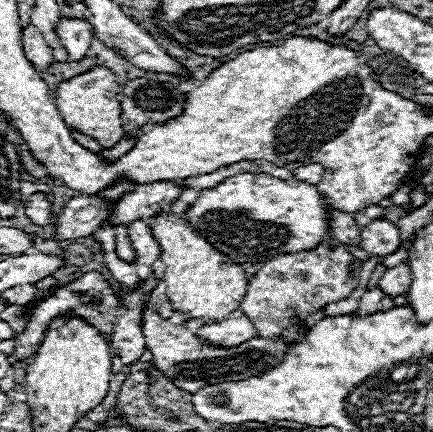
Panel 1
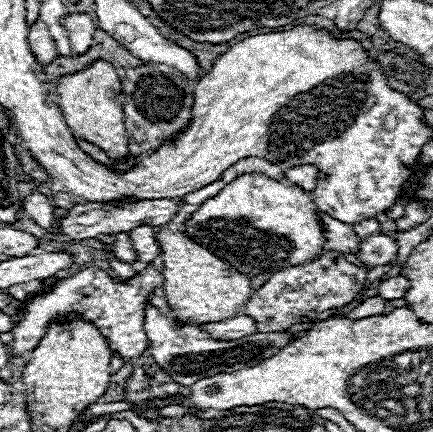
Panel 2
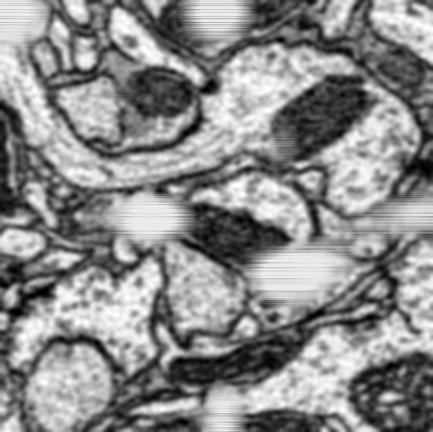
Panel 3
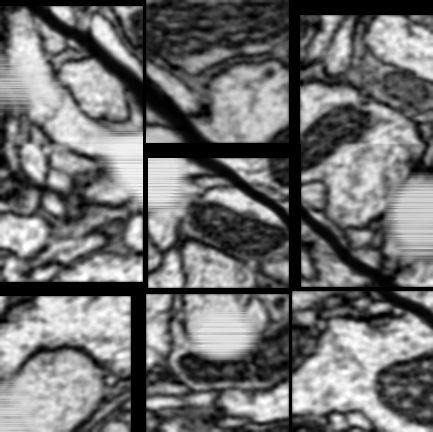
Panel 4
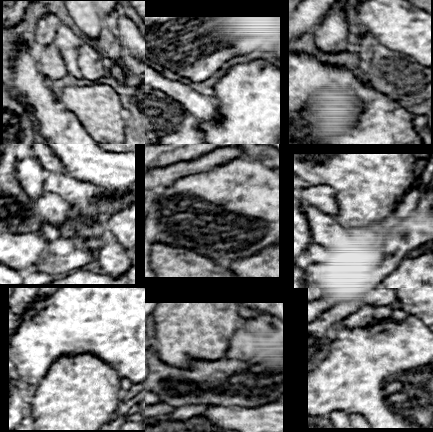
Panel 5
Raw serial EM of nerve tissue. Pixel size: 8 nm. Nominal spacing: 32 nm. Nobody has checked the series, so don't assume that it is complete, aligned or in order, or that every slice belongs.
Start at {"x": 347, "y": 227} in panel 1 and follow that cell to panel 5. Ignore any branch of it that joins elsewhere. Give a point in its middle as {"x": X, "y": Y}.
{"x": 328, "y": 234}

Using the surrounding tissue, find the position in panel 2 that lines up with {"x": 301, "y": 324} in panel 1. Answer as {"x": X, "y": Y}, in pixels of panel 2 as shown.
{"x": 303, "y": 323}

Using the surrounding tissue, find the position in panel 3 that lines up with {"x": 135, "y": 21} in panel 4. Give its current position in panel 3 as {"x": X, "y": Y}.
{"x": 163, "y": 13}

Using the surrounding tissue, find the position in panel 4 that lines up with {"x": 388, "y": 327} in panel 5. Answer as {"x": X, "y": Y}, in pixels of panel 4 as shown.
{"x": 387, "y": 324}

